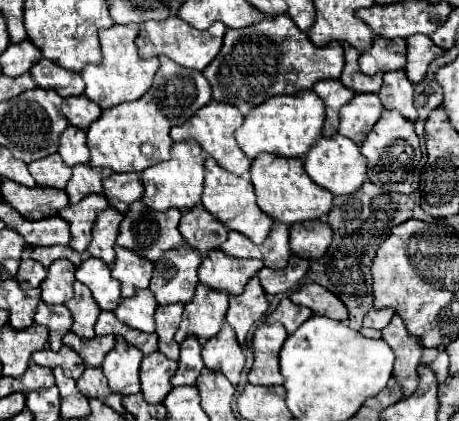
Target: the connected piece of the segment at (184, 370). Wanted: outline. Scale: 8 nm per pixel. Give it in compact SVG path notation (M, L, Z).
M189 335L181 343L181 357L179 357L179 369L175 377L171 379L173 387L181 385L195 385L201 369L203 369L203 359L201 359L201 343L195 335Z

